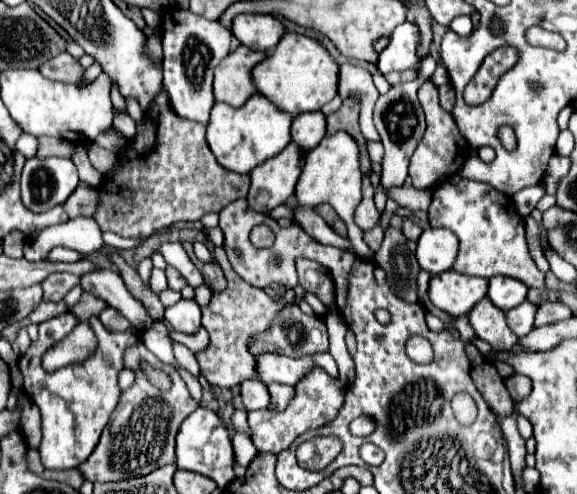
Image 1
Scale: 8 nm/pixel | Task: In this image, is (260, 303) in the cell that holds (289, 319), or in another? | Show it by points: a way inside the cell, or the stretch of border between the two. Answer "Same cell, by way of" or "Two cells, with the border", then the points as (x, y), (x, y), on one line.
Two cells, with the border (256, 356), (251, 352), (252, 340), (260, 334), (265, 334), (273, 326), (277, 315), (290, 305)

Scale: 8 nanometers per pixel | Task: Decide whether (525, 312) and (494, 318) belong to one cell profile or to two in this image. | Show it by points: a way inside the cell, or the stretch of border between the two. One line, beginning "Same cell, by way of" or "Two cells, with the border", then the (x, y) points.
Two cells, with the border (506, 312), (507, 325), (509, 325), (511, 331), (513, 331), (513, 333), (515, 333), (515, 335), (517, 335), (518, 338)

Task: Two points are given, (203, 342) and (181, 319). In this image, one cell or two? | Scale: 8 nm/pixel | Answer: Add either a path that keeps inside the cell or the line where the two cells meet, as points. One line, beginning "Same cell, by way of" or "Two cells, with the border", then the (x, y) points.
Two cells, with the border (165, 316), (165, 319), (178, 332), (183, 332), (186, 334), (196, 334), (196, 332), (199, 331), (199, 329), (202, 326)

